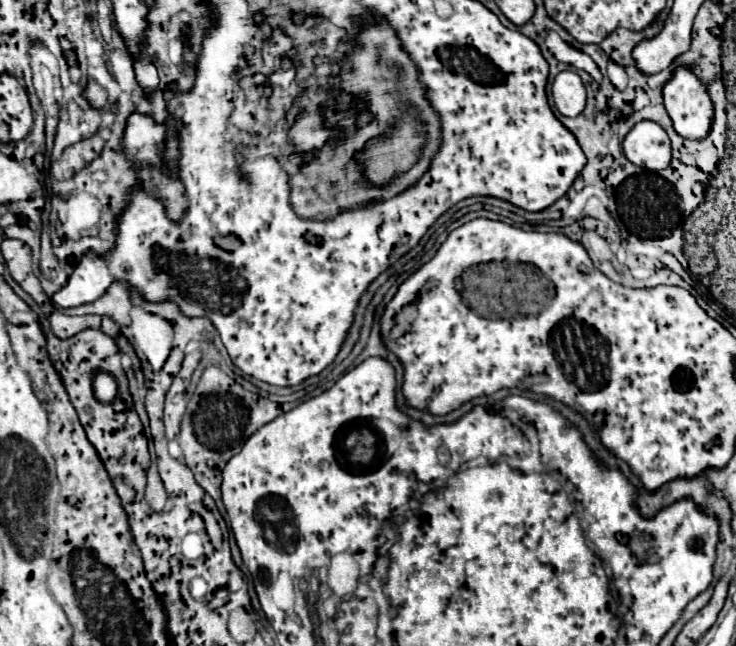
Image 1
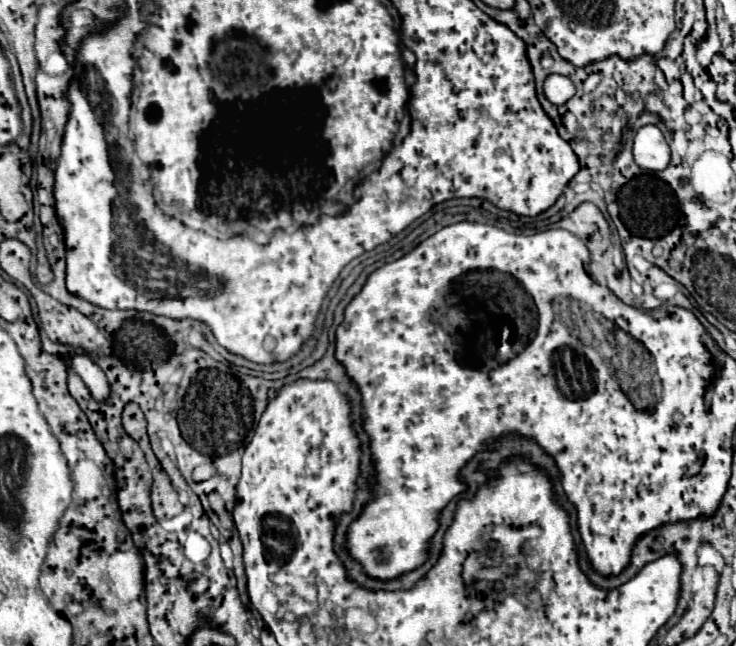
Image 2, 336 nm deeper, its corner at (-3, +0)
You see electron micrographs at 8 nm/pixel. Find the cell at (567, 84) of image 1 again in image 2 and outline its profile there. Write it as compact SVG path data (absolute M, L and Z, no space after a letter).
M550 74L550 76L544 80L544 96L546 96L552 104L556 104L556 106L560 106L560 104L564 104L566 100L570 100L570 98L574 96L574 92L576 92L576 88L574 88L572 80L566 78L566 76Z

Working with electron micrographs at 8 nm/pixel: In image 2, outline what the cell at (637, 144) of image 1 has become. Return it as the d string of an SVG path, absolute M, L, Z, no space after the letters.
M644 126L634 136L634 162L642 170L658 172L670 162L670 148L656 126Z

